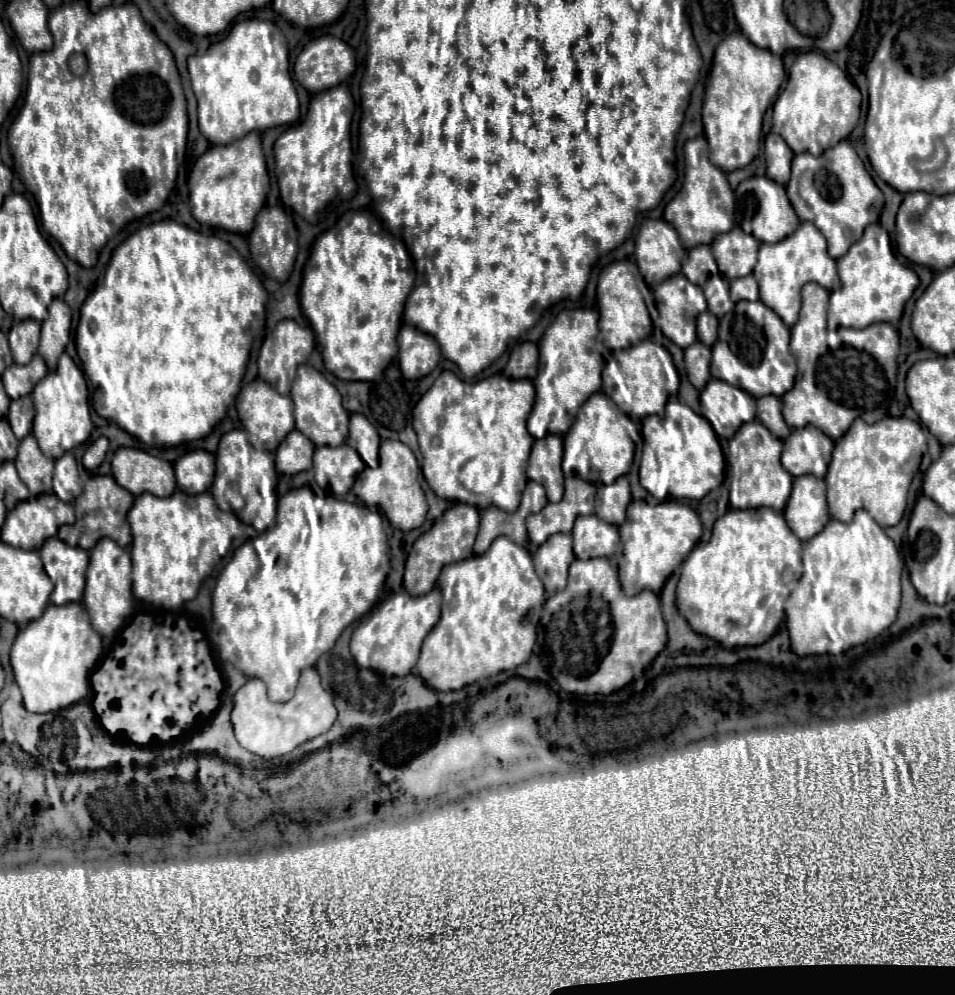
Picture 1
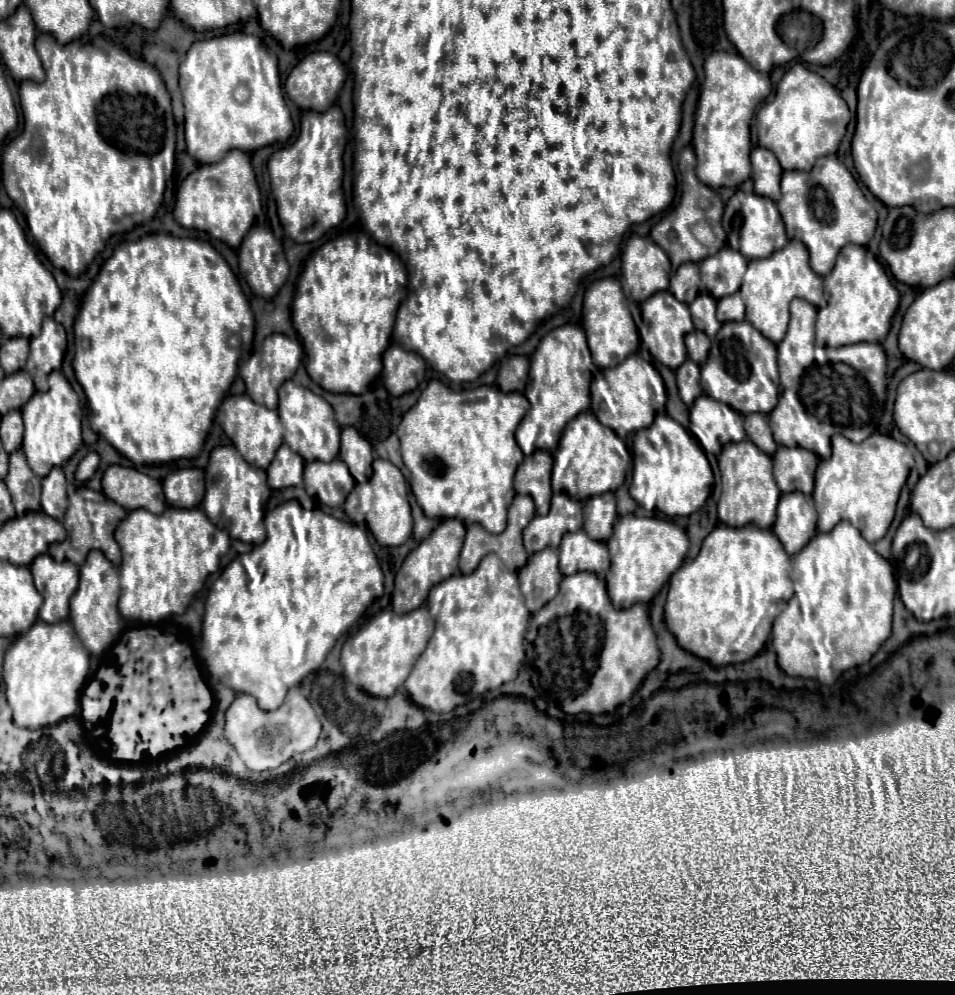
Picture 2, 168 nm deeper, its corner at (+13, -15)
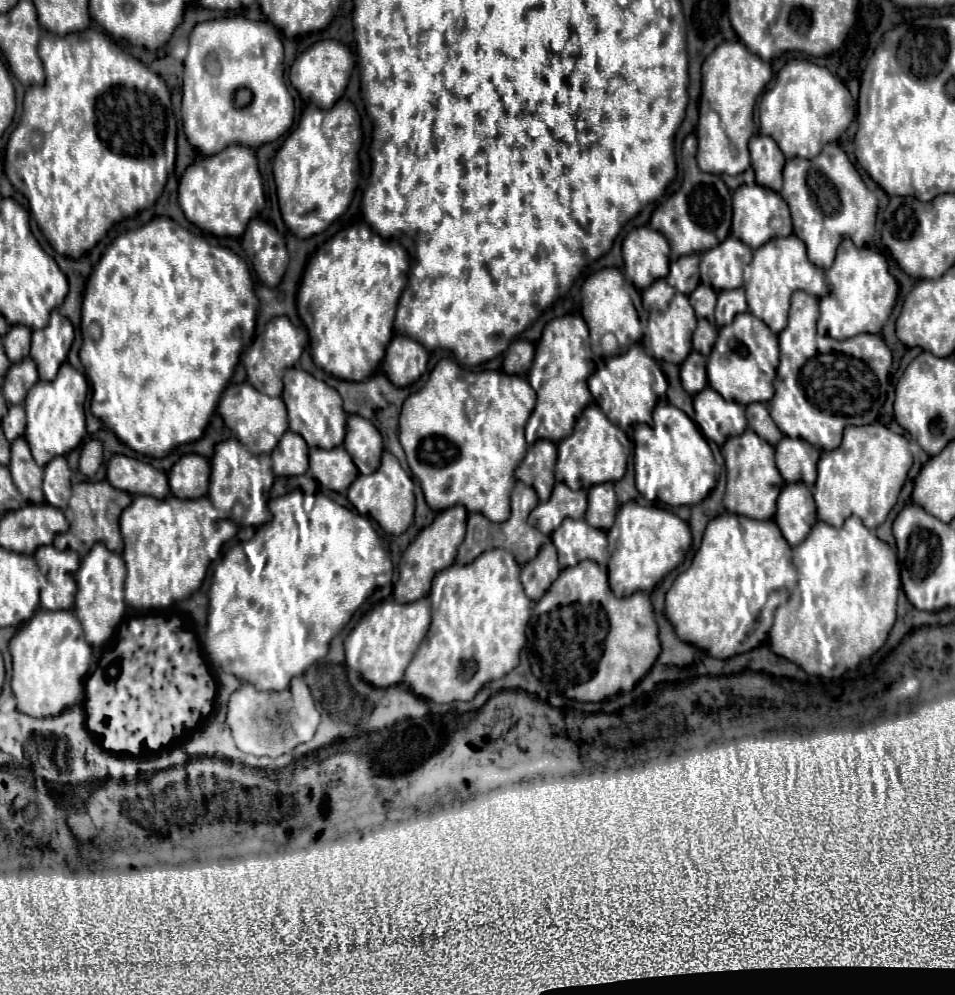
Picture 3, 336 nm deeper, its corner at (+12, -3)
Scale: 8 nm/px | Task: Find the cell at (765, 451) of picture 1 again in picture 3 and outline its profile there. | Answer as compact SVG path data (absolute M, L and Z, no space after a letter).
M745 430L724 443L722 455L727 466L727 490L723 496L723 506L733 514L753 520L773 518L775 504L783 488L783 478L775 466L775 448L761 440L753 430Z

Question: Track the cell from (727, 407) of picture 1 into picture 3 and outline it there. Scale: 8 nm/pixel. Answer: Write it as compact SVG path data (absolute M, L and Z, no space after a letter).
M705 386L695 398L695 422L699 424L703 436L715 444L723 444L729 436L741 434L747 428L745 406L737 402L727 402L717 396L713 388Z

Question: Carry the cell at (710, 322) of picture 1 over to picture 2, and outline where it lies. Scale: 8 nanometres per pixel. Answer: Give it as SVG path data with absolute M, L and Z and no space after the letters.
M694 330L686 336L686 348L688 348L690 360L696 360L696 364L704 364L708 356L708 348L710 348L710 338L704 332Z

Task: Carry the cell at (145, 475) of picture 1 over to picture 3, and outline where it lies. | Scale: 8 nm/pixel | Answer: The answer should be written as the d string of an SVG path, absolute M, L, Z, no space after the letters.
M115 454L107 462L107 482L129 494L147 494L153 498L165 498L169 494L165 472L123 454Z

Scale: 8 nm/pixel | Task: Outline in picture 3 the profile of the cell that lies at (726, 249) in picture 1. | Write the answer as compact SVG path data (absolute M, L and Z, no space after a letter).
M727 236L717 248L701 254L701 282L715 290L731 290L743 284L743 268L751 262L753 250L741 240Z

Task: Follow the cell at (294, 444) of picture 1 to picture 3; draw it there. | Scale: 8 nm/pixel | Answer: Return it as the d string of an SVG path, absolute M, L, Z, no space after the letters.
M287 430L271 452L275 476L299 476L307 470L307 444L301 436Z

